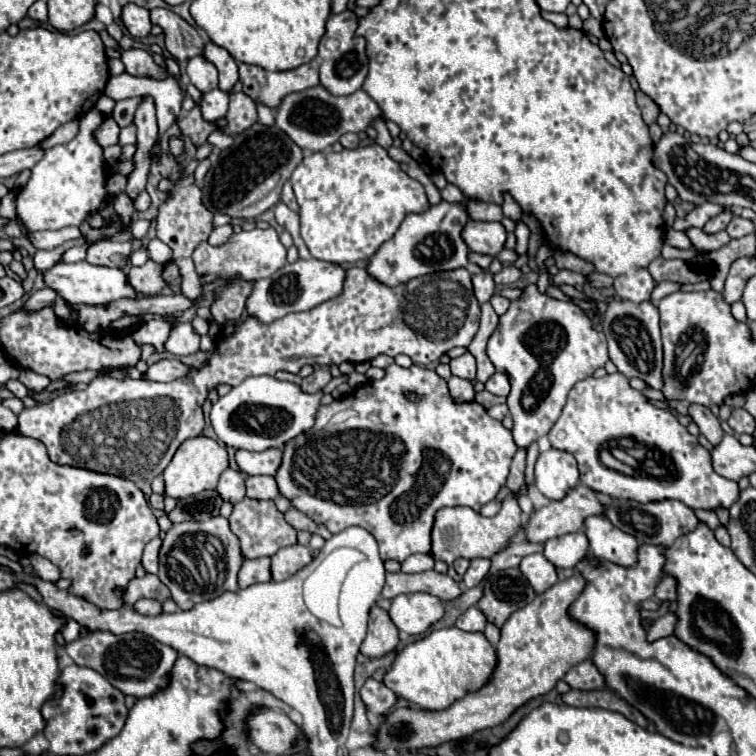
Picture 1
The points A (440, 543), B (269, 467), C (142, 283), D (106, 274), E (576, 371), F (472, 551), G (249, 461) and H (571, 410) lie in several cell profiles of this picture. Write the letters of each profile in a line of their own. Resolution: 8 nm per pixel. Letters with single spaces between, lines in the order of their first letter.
A F
B G
C
D
E
H

